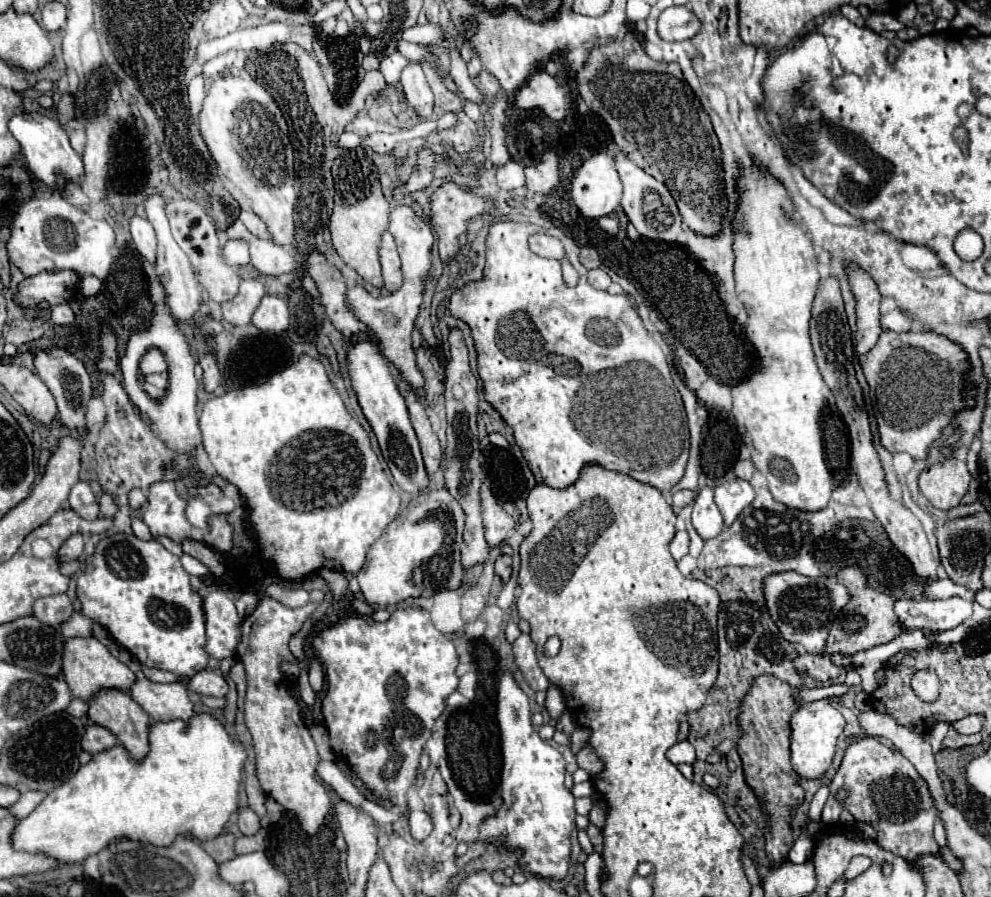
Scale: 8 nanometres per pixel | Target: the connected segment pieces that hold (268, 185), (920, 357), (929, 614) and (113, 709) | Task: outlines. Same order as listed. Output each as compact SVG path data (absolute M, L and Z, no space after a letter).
M222 75L212 81L198 117L200 133L218 169L252 201L252 209L268 225L276 245L296 245L292 237L294 189L294 149L282 109L270 93L256 81Z
M886 331L880 335L878 343L866 357L860 361L864 377L870 385L870 397L874 403L874 409L882 419L876 419L878 423L878 433L880 433L880 443L888 451L904 451L912 455L914 459L926 459L926 449L928 445L938 439L940 431L950 423L952 415L966 407L974 405L974 389L968 391L968 399L962 401L962 373L968 371L968 361L966 353L952 341L948 341L942 335L920 331L920 333L892 333Z
M962 597L934 599L934 601L908 601L900 599L894 611L906 629L922 627L930 631L940 631L942 625L960 625L972 617L972 601Z
M100 689L90 701L88 701L88 719L96 725L102 725L110 729L118 741L128 749L132 759L142 759L148 753L148 727L150 727L150 715L128 695L128 691L122 689Z

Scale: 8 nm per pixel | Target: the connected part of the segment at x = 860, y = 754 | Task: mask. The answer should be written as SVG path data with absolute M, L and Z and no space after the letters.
M864 737L846 749L842 765L830 783L830 797L822 811L824 825L838 823L842 805L834 795L840 787L850 791L844 809L854 815L856 823L866 823L876 829L878 845L900 857L906 857L908 861L914 861L920 855L938 853L938 843L932 835L932 825L938 815L932 793L914 765L896 747L890 749L874 737Z

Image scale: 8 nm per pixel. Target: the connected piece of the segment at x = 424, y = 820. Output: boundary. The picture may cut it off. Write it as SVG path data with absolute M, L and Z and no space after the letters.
M410 811L408 825L410 825L410 833L412 833L412 837L416 841L424 841L430 835L430 831L432 831L430 817L424 811Z

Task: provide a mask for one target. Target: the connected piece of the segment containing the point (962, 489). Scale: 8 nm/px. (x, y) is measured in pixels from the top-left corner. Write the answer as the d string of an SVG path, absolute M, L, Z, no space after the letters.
M946 459L942 463L930 465L918 477L922 495L934 507L944 511L960 503L960 499L968 491L968 483L970 483L968 467L958 459Z

